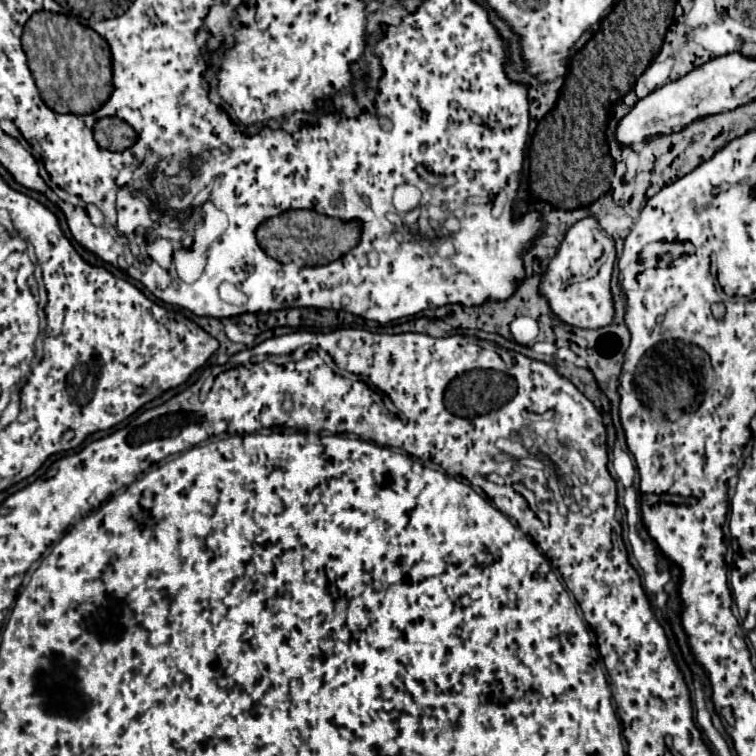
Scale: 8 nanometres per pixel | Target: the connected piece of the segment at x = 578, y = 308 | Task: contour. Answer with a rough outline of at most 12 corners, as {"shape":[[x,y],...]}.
{"shape":[[595,217],[569,227],[541,279],[553,313],[607,327],[615,241]]}

